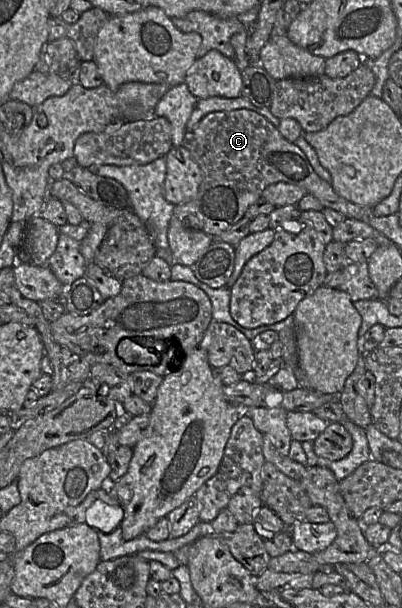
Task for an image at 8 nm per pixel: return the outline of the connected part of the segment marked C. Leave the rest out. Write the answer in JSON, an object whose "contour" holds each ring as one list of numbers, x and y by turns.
{"contour":[[237,109,210,113,203,117,191,131,186,131,182,146,190,151,202,173,202,182,196,197,185,204,176,205,173,211,173,216,190,229,202,231,210,236,219,235,244,217,249,206,261,197,261,193,267,186,277,182,285,182,305,189,308,194,317,198,324,208,334,209,346,218,369,224,369,220,376,217,373,214,373,207,360,206,339,196,330,182,316,174,303,151,285,139,264,116,254,111]]}

